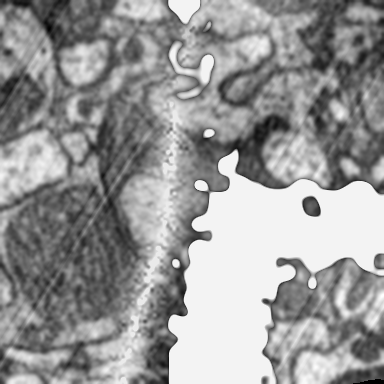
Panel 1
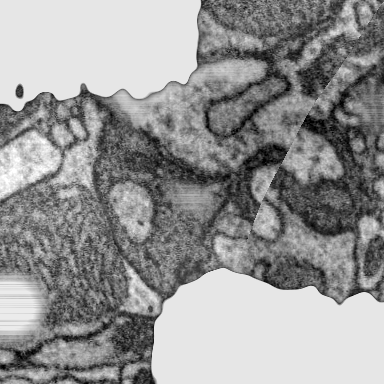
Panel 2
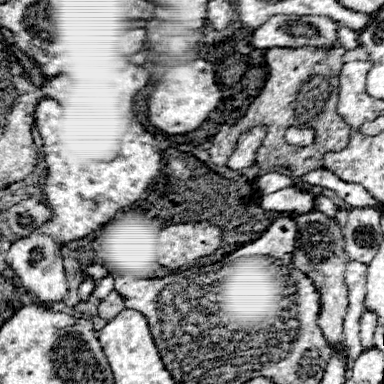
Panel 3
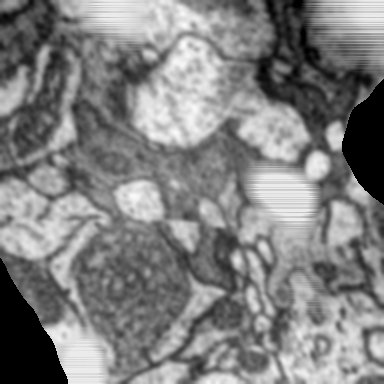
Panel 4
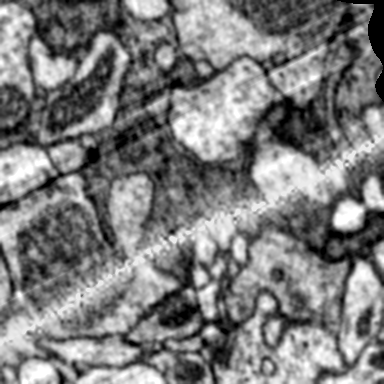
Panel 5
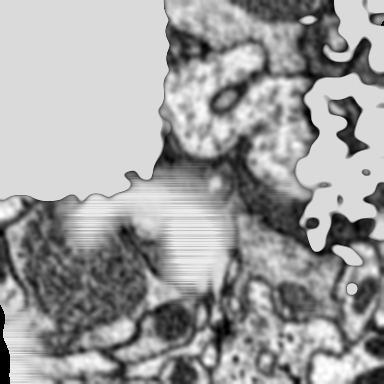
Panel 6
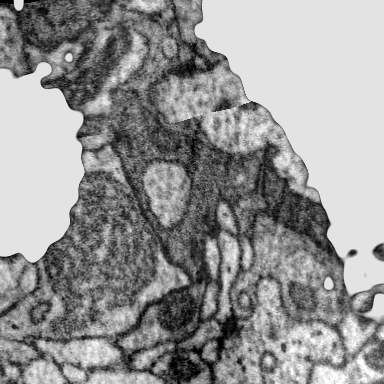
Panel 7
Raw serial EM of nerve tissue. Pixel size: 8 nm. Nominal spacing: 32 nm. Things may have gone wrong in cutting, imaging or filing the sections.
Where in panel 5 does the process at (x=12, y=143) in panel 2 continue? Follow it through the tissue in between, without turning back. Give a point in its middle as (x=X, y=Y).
(x=1, y=178)

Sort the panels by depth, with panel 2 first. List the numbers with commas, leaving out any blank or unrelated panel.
2, 3, 1, 6, 7, 4, 5

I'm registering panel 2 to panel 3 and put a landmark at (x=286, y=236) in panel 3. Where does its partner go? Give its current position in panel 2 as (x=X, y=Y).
(x=145, y=308)

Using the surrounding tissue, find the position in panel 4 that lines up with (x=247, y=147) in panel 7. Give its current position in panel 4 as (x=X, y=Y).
(x=206, y=132)

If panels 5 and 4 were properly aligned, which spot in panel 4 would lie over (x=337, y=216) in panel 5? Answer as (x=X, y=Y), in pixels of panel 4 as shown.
(x=307, y=170)

